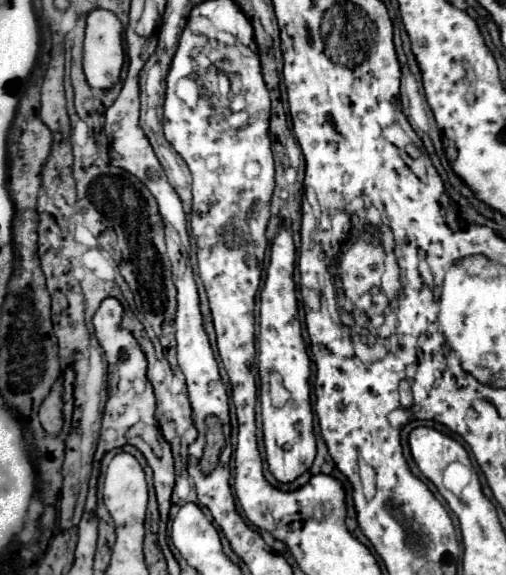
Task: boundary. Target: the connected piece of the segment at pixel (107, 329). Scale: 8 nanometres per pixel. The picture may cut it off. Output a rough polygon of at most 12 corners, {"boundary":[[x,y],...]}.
{"boundary":[[103,299],[93,315],[109,363],[108,399],[95,451],[157,425],[147,361],[121,327],[123,307]]}

